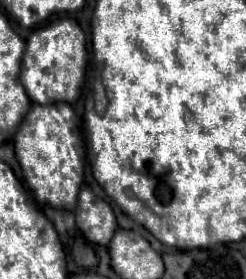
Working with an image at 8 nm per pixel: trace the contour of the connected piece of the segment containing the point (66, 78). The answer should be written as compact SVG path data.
M62 17L50 21L48 25L36 29L26 43L26 51L22 57L22 73L20 83L24 85L30 101L34 103L74 103L80 95L80 85L84 79L84 65L86 65L86 39L80 25L70 19Z

